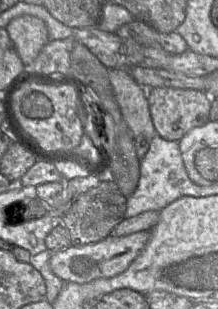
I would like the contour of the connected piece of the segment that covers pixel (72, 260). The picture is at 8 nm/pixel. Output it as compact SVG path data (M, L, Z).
M139 231L126 236L109 235L96 243L69 247L51 252L50 266L52 271L64 282L79 284L89 283L96 279L114 277L124 272L144 249L151 237L151 231Z

